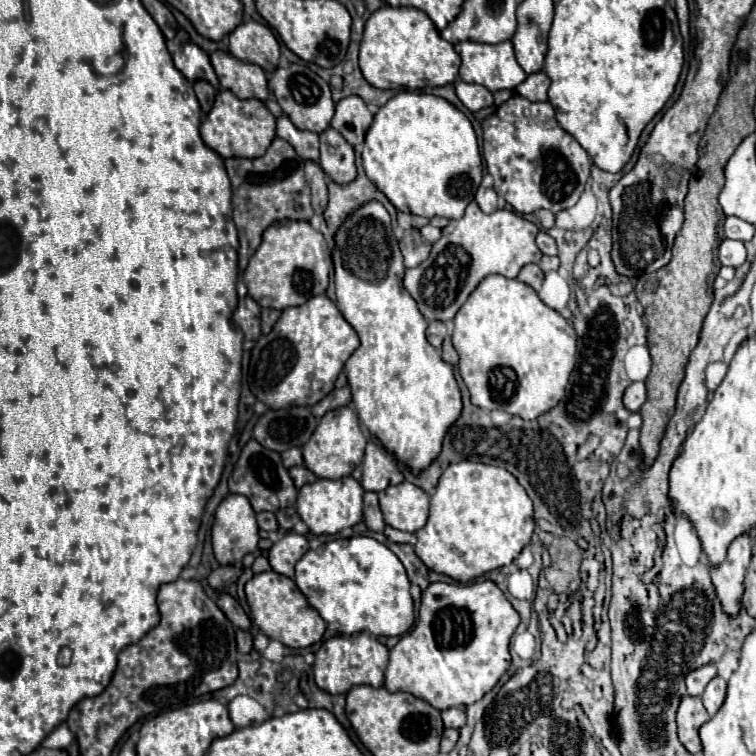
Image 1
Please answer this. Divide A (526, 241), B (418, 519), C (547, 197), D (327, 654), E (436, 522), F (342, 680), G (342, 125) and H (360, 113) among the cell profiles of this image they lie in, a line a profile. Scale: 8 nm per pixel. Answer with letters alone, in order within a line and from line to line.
A
B
C
D F
E
G H

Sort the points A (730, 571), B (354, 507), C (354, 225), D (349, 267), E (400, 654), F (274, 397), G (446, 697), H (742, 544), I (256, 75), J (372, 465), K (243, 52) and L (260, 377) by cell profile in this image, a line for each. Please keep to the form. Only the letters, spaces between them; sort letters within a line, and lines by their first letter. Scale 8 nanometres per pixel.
A H
B
C D
E G
F L
I
J
K

